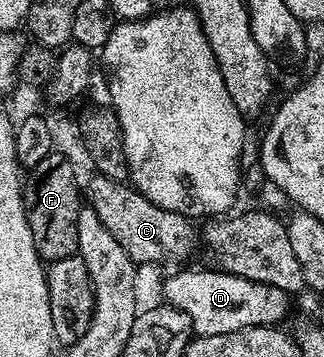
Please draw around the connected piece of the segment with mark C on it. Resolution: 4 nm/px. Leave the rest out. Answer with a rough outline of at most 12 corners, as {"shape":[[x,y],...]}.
{"shape":[[96,173],[86,205],[137,264],[195,250],[188,215]]}

